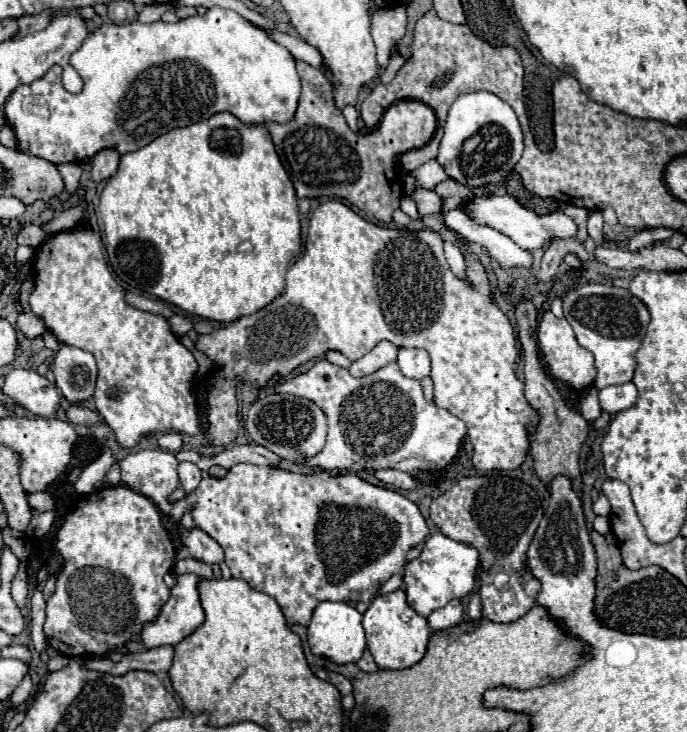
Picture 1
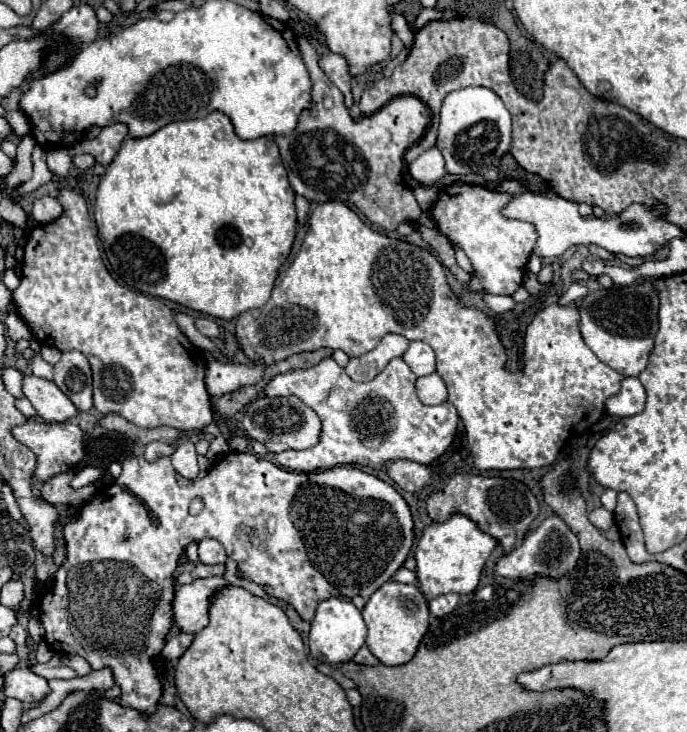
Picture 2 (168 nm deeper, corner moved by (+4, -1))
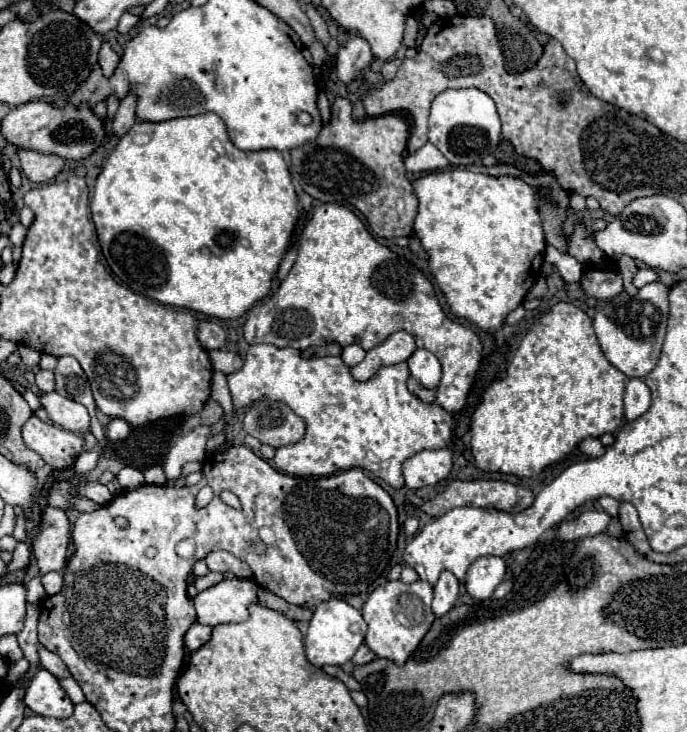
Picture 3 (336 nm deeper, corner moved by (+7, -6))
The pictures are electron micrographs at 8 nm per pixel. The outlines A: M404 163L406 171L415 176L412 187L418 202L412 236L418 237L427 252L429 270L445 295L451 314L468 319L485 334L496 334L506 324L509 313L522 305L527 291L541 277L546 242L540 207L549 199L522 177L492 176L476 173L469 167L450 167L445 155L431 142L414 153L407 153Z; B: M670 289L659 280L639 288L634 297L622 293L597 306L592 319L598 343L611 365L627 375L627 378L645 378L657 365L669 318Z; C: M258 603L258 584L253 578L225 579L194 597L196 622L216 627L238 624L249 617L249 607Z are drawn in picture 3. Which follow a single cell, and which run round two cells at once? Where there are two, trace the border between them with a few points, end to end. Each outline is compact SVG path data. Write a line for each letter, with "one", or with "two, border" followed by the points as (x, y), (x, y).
A: two, border (449, 167), (424, 172), (415, 177)
B: one
C: one

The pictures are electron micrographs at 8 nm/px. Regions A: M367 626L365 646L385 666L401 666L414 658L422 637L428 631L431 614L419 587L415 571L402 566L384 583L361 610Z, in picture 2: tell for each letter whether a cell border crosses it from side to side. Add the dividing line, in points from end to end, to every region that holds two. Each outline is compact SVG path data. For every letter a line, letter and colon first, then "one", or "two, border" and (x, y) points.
A: two, border (391, 579), (402, 583), (418, 585)

